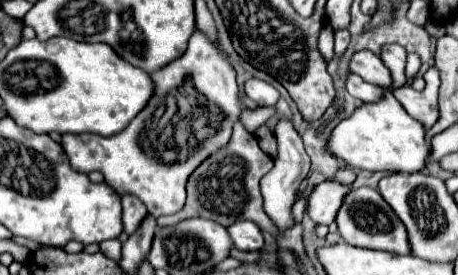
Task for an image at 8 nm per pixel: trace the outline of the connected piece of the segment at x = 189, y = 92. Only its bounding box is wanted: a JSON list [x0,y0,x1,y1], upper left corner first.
[61,31,243,219]

